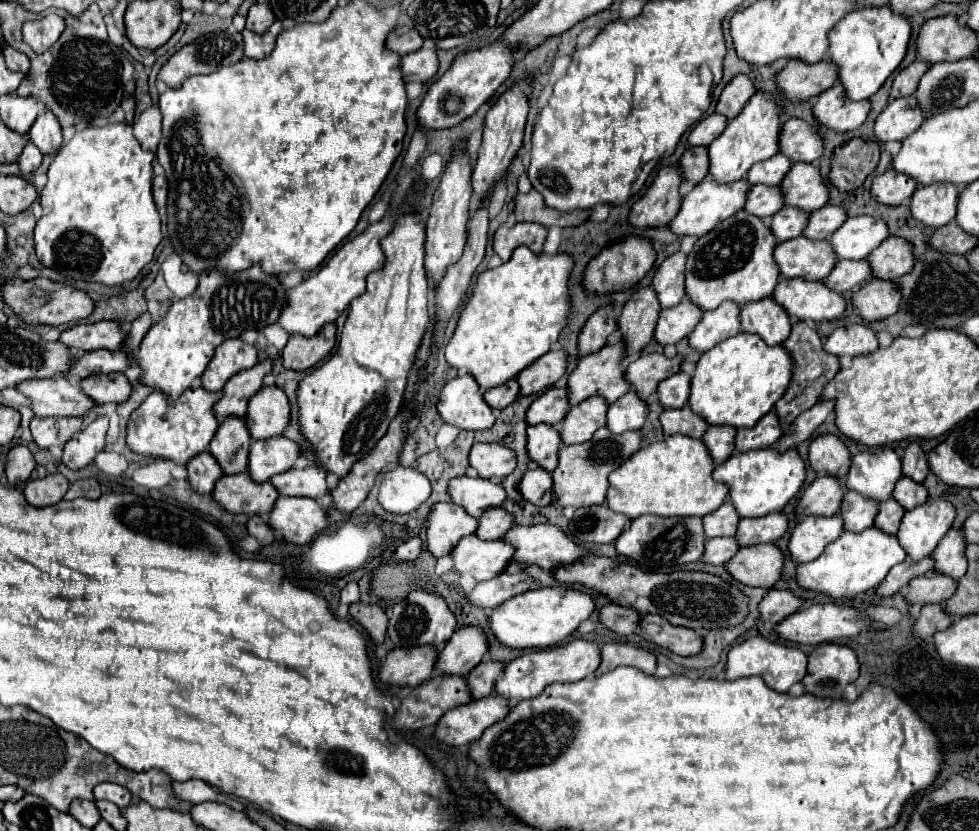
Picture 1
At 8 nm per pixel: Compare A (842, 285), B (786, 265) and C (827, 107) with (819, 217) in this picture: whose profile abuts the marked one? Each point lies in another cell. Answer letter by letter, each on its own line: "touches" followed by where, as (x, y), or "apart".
A: apart
B: touches (813, 239)
C: apart

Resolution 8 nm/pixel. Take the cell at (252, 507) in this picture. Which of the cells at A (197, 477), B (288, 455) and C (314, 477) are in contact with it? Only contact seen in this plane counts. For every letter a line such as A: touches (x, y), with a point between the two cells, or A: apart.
A: touches (214, 484)
B: touches (254, 480)
C: touches (274, 488)

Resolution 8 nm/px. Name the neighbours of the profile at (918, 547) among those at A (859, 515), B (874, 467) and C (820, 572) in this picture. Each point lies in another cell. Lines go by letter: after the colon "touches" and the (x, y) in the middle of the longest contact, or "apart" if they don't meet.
A: apart
B: apart
C: touches (901, 546)

